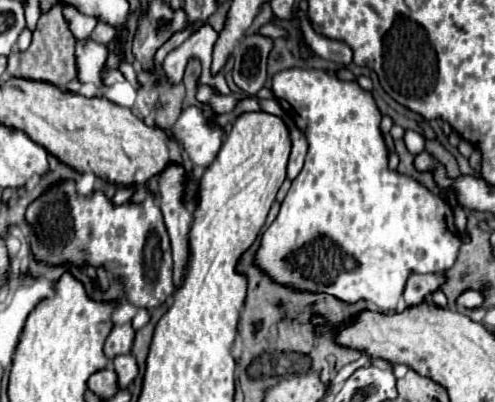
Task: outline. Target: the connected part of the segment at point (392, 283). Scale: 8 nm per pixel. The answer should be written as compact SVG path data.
M284 69L280 73L274 75L272 79L272 93L276 97L276 101L290 111L290 115L294 115L294 121L298 125L298 129L304 133L306 141L308 141L308 153L304 159L304 167L298 173L298 177L292 181L282 205L280 205L280 213L274 219L274 223L260 235L260 247L256 251L254 257L254 265L266 273L272 281L292 287L296 291L308 291L308 293L326 293L332 295L344 303L358 303L360 299L374 303L378 307L378 311L382 313L392 313L396 311L398 299L404 293L406 281L412 273L442 273L446 269L450 269L458 257L460 251L460 235L458 229L454 227L454 217L452 217L452 207L448 205L448 201L444 197L440 197L438 193L428 191L424 185L420 185L416 179L402 175L398 171L390 171L388 169L388 149L380 131L380 111L372 99L370 93L366 93L356 81L342 81L334 75L328 75L322 69Z

